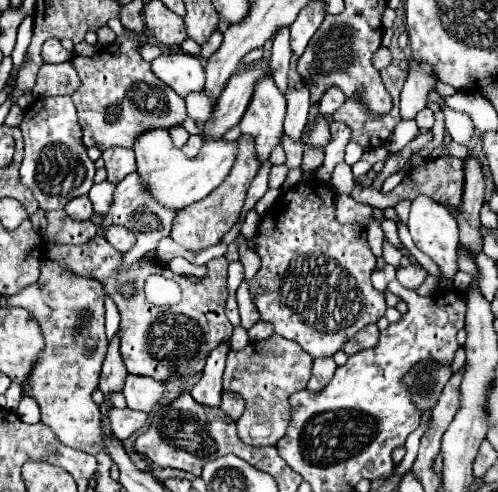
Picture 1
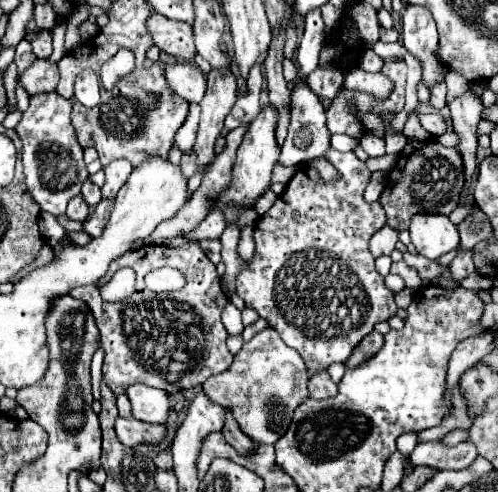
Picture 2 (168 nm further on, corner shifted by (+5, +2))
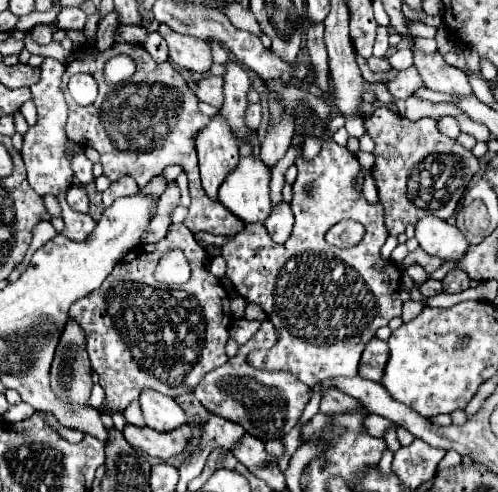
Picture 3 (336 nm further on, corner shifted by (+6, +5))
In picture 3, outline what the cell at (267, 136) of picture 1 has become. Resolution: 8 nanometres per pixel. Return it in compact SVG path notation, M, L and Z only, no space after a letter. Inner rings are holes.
M245 156L237 170L229 172L219 188L219 200L243 222L265 222L271 212L269 200L271 170L261 158Z

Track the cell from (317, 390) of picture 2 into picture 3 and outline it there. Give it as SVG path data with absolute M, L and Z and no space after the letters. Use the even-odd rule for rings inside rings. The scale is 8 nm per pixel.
M329 388L323 396L321 396L321 412L325 414L337 414L337 412L345 412L345 410L355 410L357 408L357 400L347 396L345 392L337 390L337 388Z

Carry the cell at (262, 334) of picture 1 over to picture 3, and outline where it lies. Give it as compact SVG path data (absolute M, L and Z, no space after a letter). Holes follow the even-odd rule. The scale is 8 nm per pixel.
M239 318L239 320L233 320L229 334L231 334L231 338L237 340L237 344L245 344L257 330L259 330L259 322L249 322L245 318Z

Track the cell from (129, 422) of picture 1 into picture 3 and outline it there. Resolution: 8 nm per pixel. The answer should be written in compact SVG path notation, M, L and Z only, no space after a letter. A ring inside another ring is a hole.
M125 424L123 436L133 448L139 448L149 456L167 460L185 450L187 440L191 438L191 430L189 426L179 426L169 432L157 432L157 430L151 430L149 426L139 428L133 424Z

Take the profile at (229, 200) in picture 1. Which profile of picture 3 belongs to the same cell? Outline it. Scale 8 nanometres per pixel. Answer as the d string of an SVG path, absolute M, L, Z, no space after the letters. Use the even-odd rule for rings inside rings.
M249 104L247 106L247 112L245 112L245 124L251 130L257 130L259 122L261 122L261 106L259 104Z

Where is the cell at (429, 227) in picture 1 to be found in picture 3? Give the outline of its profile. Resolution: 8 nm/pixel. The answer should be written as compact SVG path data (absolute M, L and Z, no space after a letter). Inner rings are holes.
M425 216L415 224L415 238L427 254L445 260L457 260L469 248L461 230L437 216Z

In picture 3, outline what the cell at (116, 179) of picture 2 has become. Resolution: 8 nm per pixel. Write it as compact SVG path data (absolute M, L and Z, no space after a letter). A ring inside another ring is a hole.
M121 176L119 180L115 180L115 182L103 192L103 204L105 204L105 206L111 206L115 198L129 196L129 194L135 194L135 192L139 192L137 182L135 182L131 176Z

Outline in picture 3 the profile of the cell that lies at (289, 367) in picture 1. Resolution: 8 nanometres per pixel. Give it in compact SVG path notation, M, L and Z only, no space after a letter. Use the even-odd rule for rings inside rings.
M263 320L255 336L239 348L239 352L221 368L211 370L201 378L193 394L213 414L219 414L231 422L241 424L251 436L261 442L273 438L285 438L285 434L299 422L309 398L311 388L297 380L289 370L259 370L247 362L249 352L259 348L271 348L277 342L277 332L271 320Z

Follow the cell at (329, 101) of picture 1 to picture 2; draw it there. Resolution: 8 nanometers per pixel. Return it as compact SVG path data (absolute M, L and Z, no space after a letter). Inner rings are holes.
M318 67L306 77L306 83L318 97L332 99L342 89L344 73L336 67Z

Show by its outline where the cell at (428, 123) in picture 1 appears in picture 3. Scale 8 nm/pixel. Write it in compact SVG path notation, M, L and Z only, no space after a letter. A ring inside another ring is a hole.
M443 116L443 118L439 118L439 120L437 120L437 128L441 130L441 134L445 134L445 136L449 136L449 138L457 138L459 132L461 132L457 120L451 118L451 116Z

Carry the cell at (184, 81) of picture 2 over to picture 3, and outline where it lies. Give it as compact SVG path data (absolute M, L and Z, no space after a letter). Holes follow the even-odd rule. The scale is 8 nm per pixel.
M213 76L213 78L203 78L197 82L197 90L195 96L201 102L207 102L215 108L219 108L223 104L223 90L221 90L221 78Z

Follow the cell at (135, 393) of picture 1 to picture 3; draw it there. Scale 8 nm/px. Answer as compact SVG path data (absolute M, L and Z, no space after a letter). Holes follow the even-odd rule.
M143 390L139 396L141 412L145 418L145 424L159 432L169 432L181 424L187 424L187 416L181 410L181 406L171 398L155 390Z

